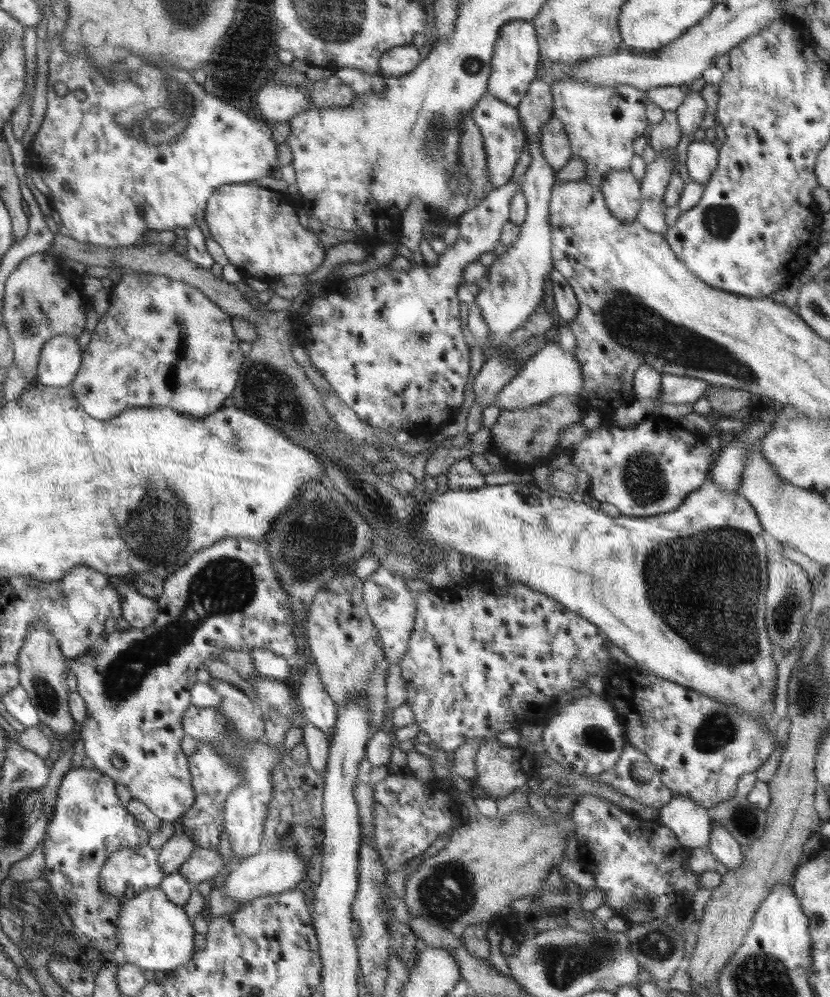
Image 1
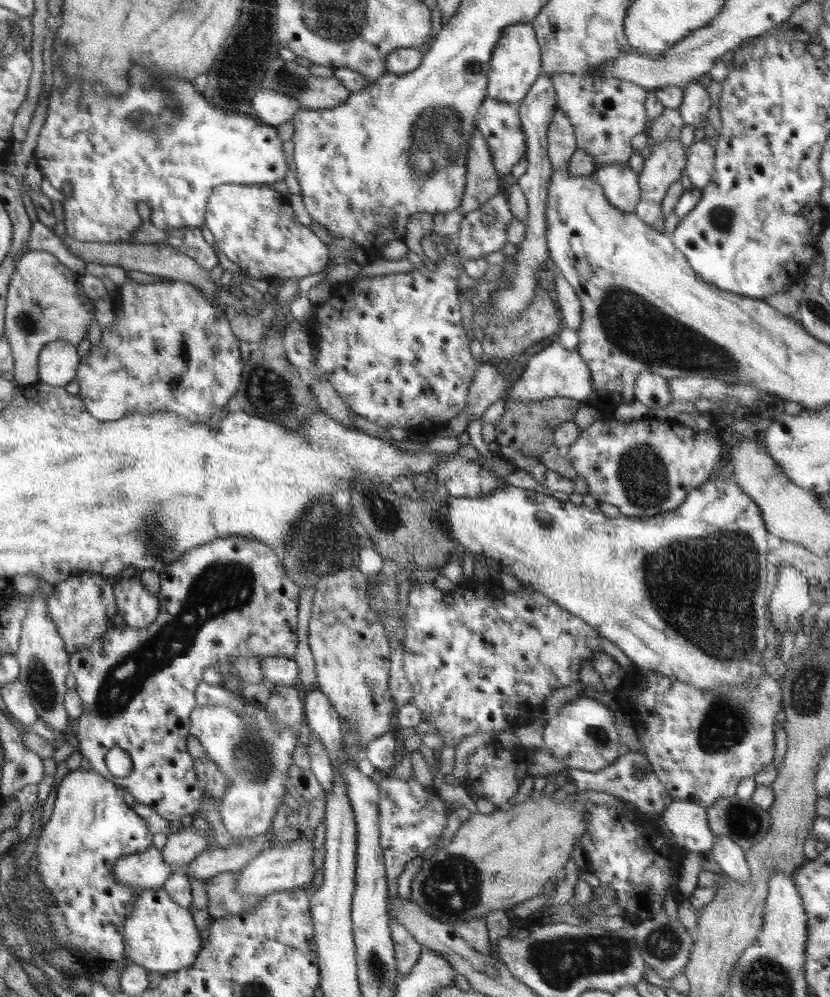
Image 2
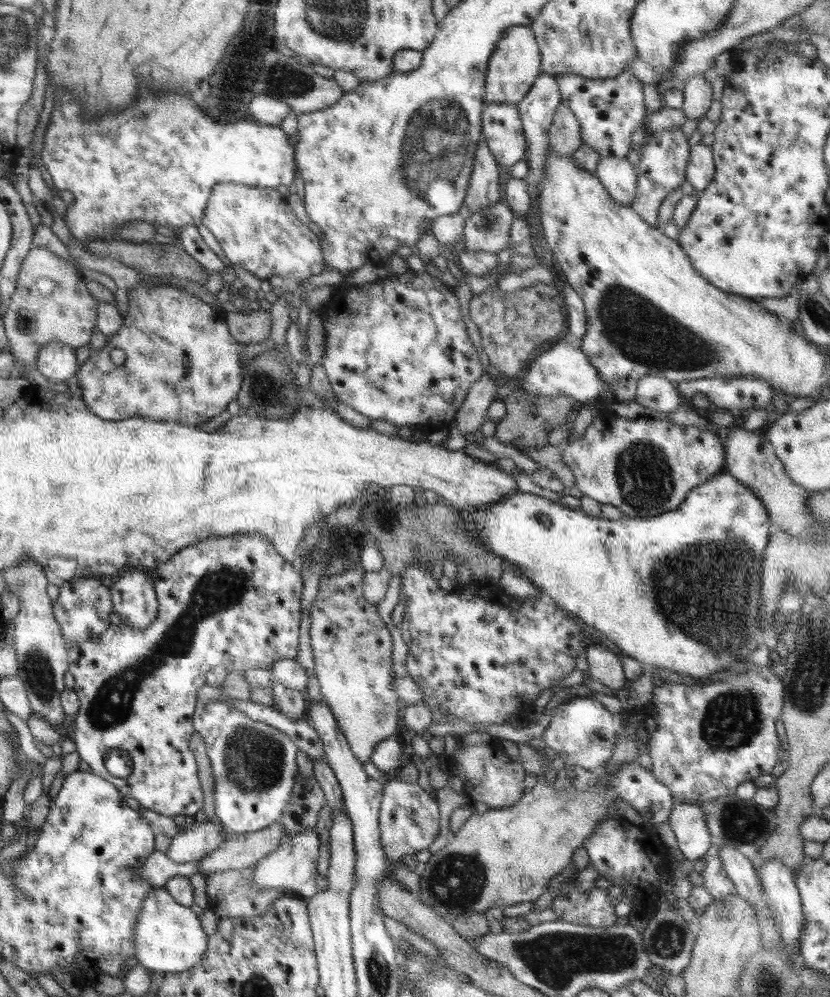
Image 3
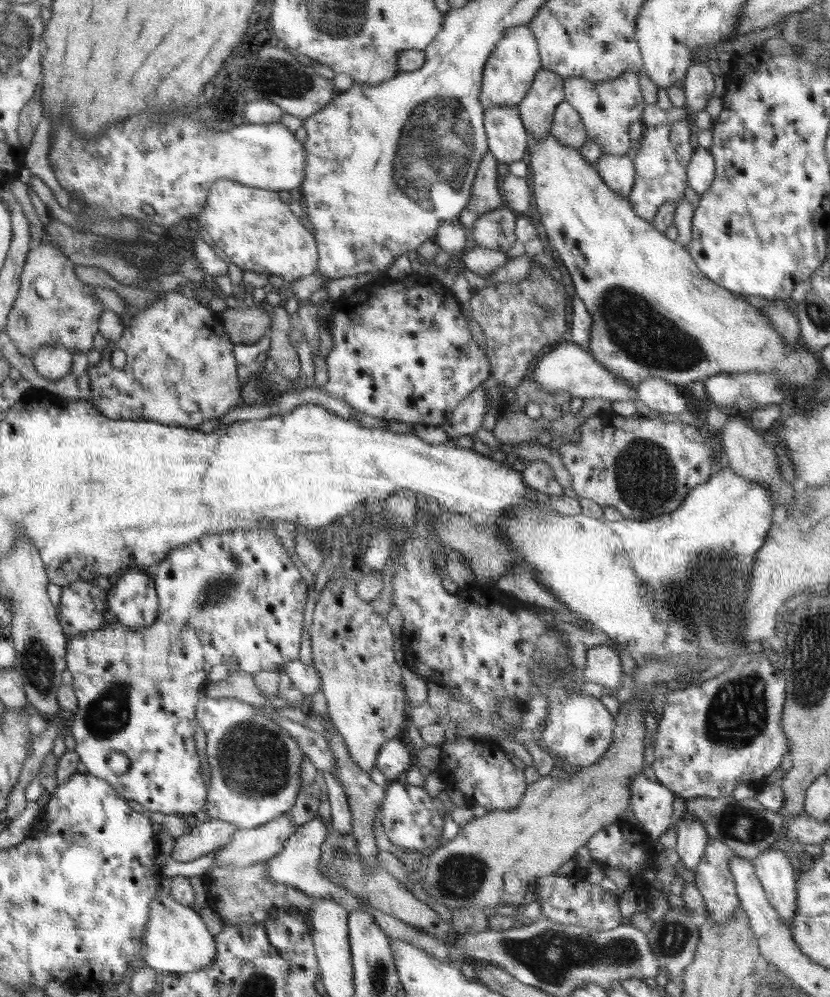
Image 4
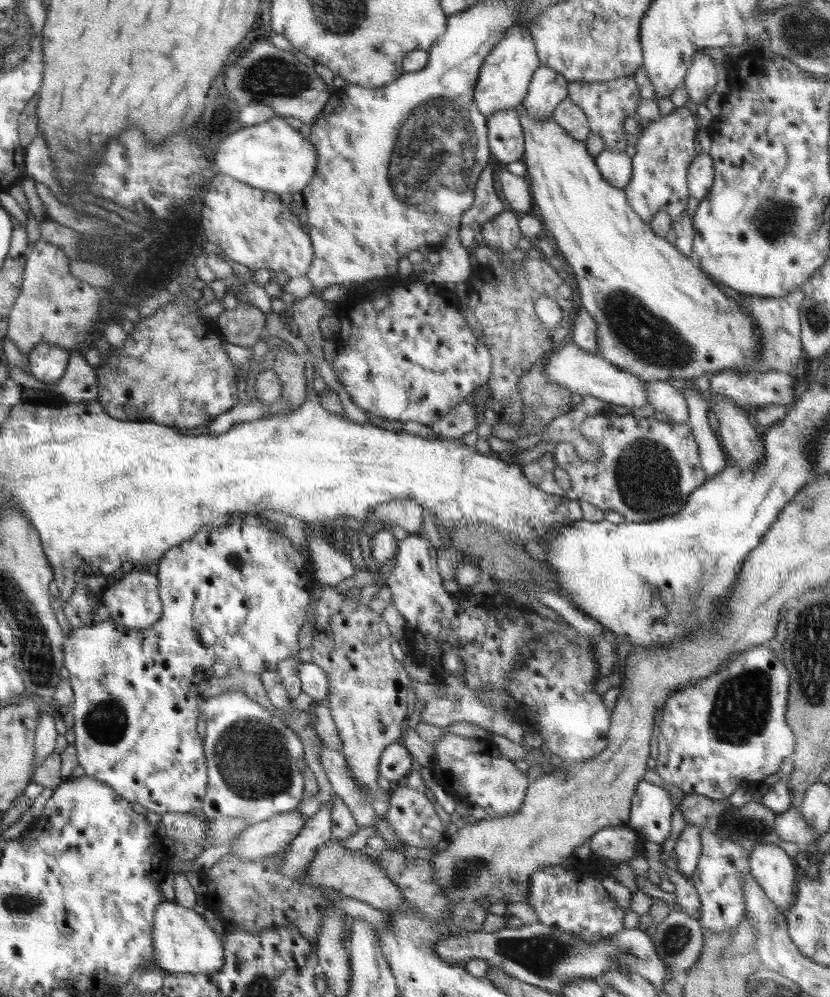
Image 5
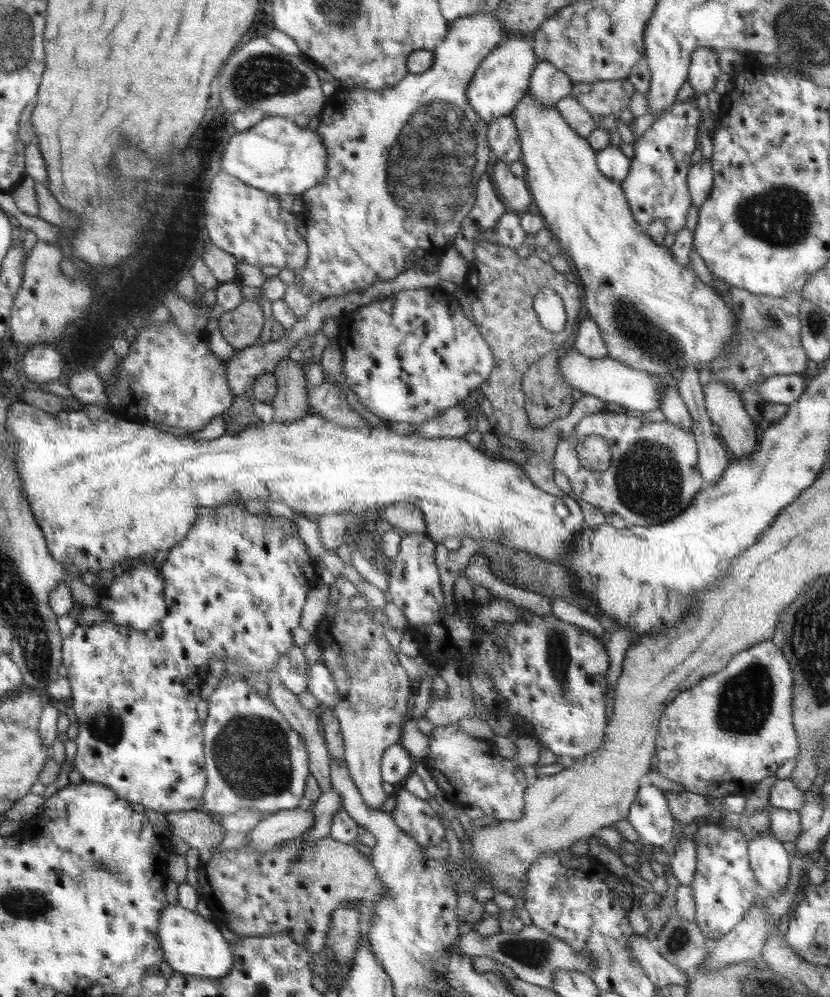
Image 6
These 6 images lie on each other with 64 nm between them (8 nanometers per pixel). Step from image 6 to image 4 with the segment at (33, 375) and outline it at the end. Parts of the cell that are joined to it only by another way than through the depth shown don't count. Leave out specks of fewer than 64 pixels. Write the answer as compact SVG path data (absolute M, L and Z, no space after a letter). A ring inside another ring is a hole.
M42 345L33 355L33 366L39 376L60 380L70 374L72 355L65 346Z

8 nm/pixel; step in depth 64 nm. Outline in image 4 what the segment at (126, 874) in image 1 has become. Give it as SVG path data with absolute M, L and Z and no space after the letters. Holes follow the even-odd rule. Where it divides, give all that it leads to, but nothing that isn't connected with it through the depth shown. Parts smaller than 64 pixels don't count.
M212 850L190 862L178 862L170 855L160 854L155 860L154 869L158 869L162 876L170 878L176 875L187 877L202 875L214 867L218 854L219 850Z

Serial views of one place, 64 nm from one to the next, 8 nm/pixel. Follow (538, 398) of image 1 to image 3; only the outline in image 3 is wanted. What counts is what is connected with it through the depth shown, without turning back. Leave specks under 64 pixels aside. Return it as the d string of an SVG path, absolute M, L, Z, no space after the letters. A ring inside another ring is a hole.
M560 280L561 292L563 292L564 303L567 307L568 321L566 333L570 334L575 342L567 343L560 340L546 352L543 352L531 362L530 372L526 372L521 383L518 384L519 390L523 390L528 395L540 395L542 397L568 396L574 397L576 401L590 402L598 396L608 392L606 381L600 377L599 371L588 361L588 356L580 349L580 341L584 339L587 330L587 314L583 301L576 295L576 292L565 281Z

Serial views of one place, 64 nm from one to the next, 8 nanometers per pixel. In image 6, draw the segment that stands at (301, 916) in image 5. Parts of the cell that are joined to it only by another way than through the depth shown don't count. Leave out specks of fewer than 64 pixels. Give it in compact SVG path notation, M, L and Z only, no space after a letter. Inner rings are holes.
M297 838L283 844L275 850L268 850L261 854L249 846L227 852L208 852L201 854L196 868L198 884L202 888L202 895L208 894L214 898L218 906L234 914L244 924L243 936L266 936L266 934L290 934L296 944L308 948L310 954L321 952L325 944L325 936L331 922L331 915L336 908L348 899L362 899L368 904L376 902L384 895L384 886L376 876L370 856L356 850L356 848L332 838L322 838L313 842L303 842Z

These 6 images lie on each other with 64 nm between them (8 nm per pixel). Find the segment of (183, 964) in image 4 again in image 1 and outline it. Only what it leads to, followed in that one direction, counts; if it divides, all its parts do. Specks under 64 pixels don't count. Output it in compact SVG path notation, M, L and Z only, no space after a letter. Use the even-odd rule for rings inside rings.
M150 887L124 900L119 918L118 954L121 962L132 963L143 970L154 970L161 976L175 969L194 956L194 928L182 907L168 900L160 887Z

